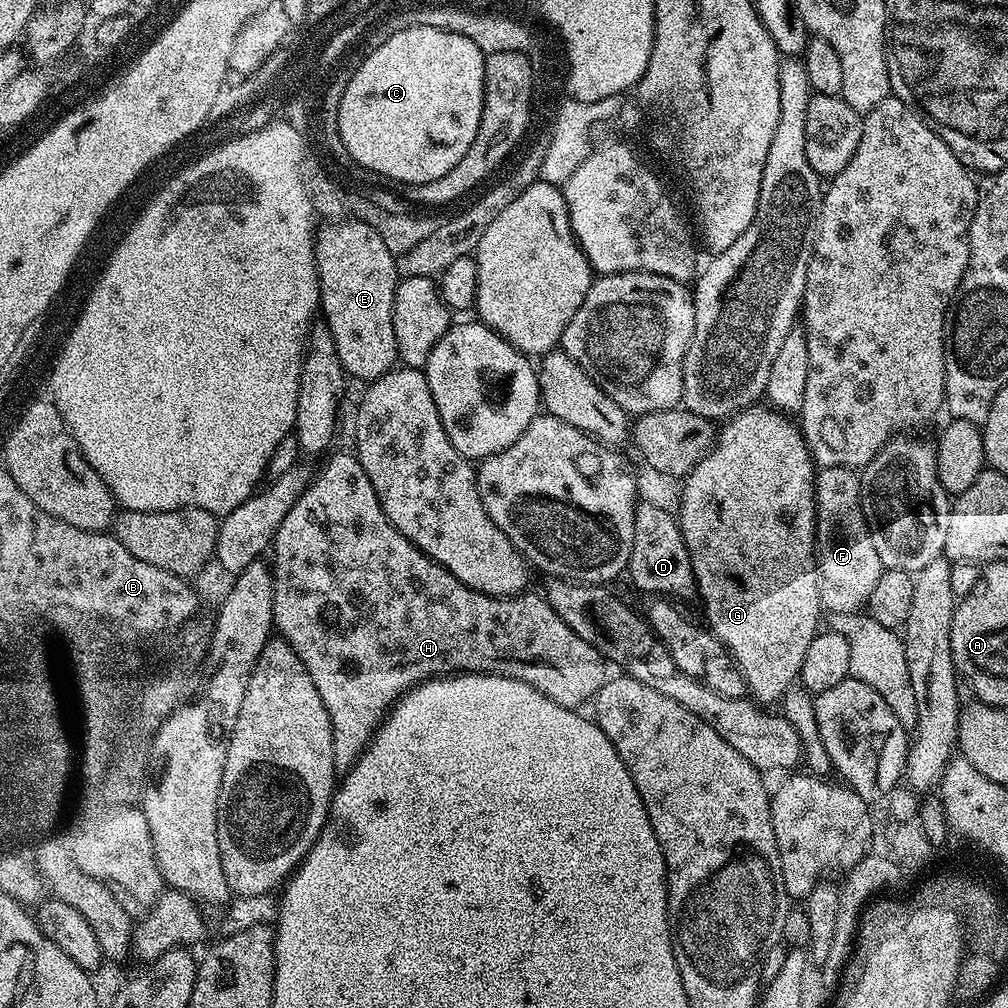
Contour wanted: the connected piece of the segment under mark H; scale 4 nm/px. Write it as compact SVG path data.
M351 451L340 452L337 456L329 455L321 472L312 477L308 489L298 498L298 502L282 518L282 526L278 526L278 534L274 541L276 564L271 569L273 576L273 625L279 639L285 640L298 654L302 666L314 678L314 686L318 686L318 694L322 694L322 706L326 706L326 714L330 714L332 727L332 745L334 746L334 762L337 773L343 774L356 763L356 759L368 749L372 743L376 729L384 723L384 717L392 711L393 704L399 701L405 692L415 688L424 680L448 678L453 674L478 672L486 676L505 676L508 680L526 682L534 690L538 690L546 698L558 702L558 706L573 710L583 709L583 704L595 697L596 691L602 687L606 679L606 661L591 644L578 638L562 618L549 606L543 595L528 596L487 596L454 578L450 570L446 570L438 562L434 562L418 546L414 546L386 518L382 506L378 502L378 494L374 494L374 486L370 486L370 478L366 478L366 470L362 470L360 459Z

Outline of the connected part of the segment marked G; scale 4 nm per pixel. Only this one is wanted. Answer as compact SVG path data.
M753 406L737 412L719 429L715 447L708 453L694 470L683 477L684 489L680 492L680 512L678 523L680 533L688 547L692 559L692 572L696 576L698 596L704 599L704 616L708 619L706 628L722 642L722 646L732 655L732 661L739 668L747 695L757 705L770 706L783 701L786 690L797 683L802 670L802 658L806 658L806 649L816 637L816 627L820 616L820 591L816 585L816 558L814 555L814 537L816 535L816 474L817 467L812 463L812 455L804 441L804 433L795 419L776 411L771 406Z

